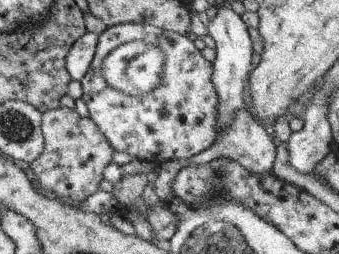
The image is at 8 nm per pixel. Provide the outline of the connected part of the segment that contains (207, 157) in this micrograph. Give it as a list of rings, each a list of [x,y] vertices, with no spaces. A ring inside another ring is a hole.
[[[241,108],[237,110],[237,114],[233,116],[233,122],[229,128],[225,128],[221,135],[213,141],[213,144],[203,152],[189,157],[191,165],[205,164],[215,160],[218,157],[225,156],[229,160],[237,161],[237,164],[241,164],[247,172],[255,172],[255,174],[270,174],[271,168],[275,156],[276,147],[273,145],[273,141],[261,124],[257,124],[247,109]]]

